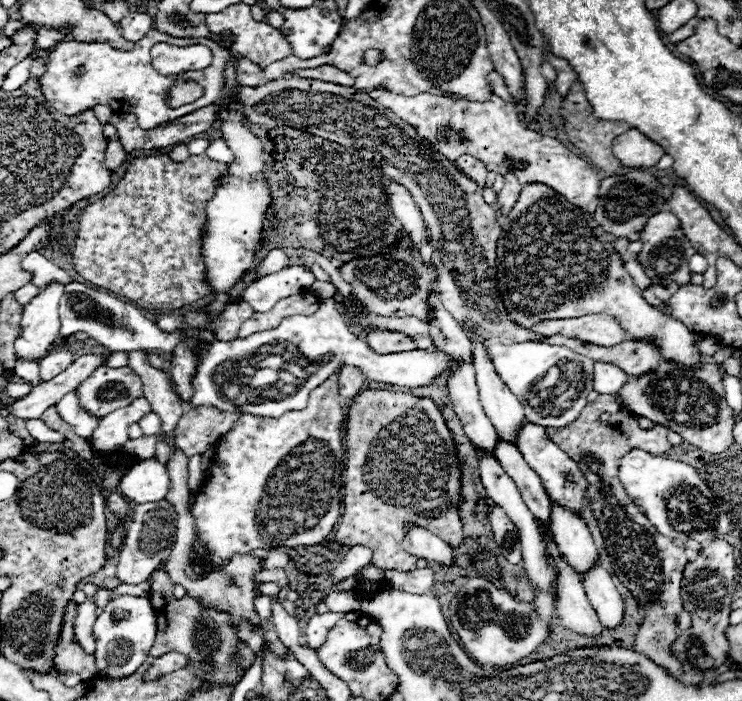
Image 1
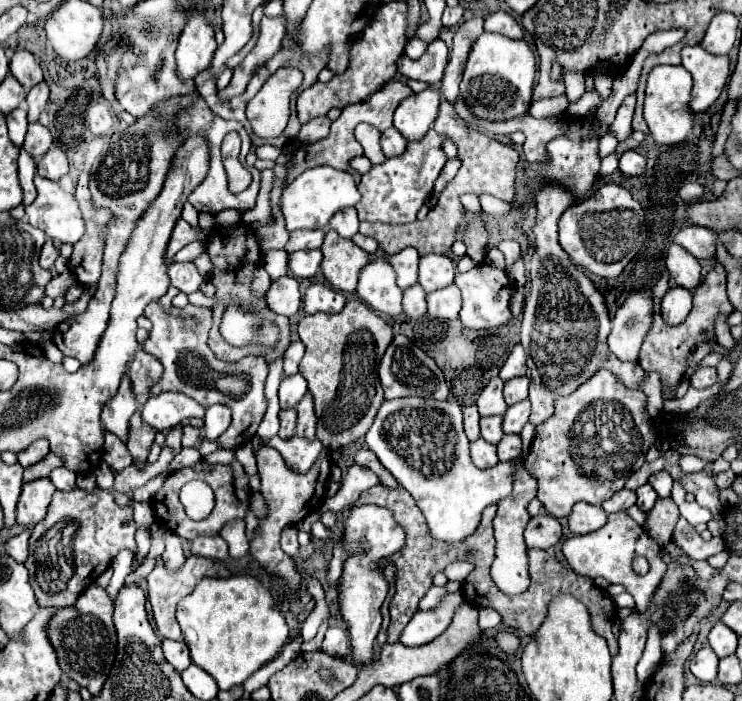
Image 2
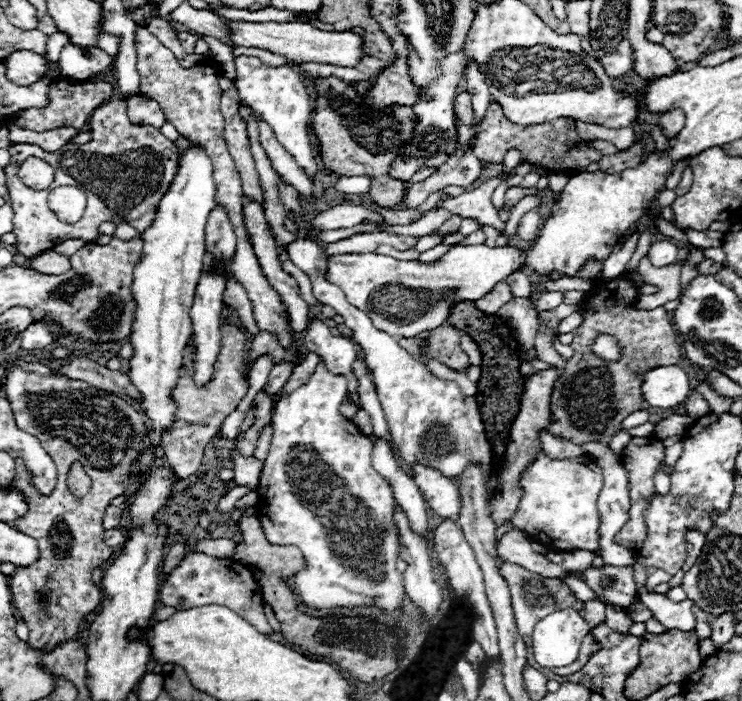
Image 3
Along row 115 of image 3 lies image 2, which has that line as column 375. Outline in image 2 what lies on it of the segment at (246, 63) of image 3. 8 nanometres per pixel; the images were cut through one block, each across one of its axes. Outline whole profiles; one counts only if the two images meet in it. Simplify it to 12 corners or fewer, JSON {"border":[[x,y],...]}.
{"border":[[386,258],[360,270],[356,294],[380,314],[402,312],[402,290]]}

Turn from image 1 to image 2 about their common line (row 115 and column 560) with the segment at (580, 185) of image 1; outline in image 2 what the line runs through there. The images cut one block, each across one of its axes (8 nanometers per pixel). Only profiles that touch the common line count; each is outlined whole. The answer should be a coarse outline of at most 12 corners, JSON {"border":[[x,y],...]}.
{"border":[[600,368],[536,426],[554,518],[624,488],[654,444],[646,398]]}

